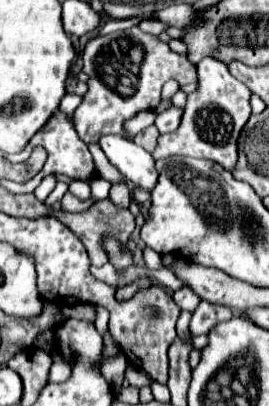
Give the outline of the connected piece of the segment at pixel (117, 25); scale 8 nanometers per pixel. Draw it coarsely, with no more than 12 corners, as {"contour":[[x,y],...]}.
{"contour":[[110,19],[101,27],[98,37],[115,31],[126,31],[143,19]]}

